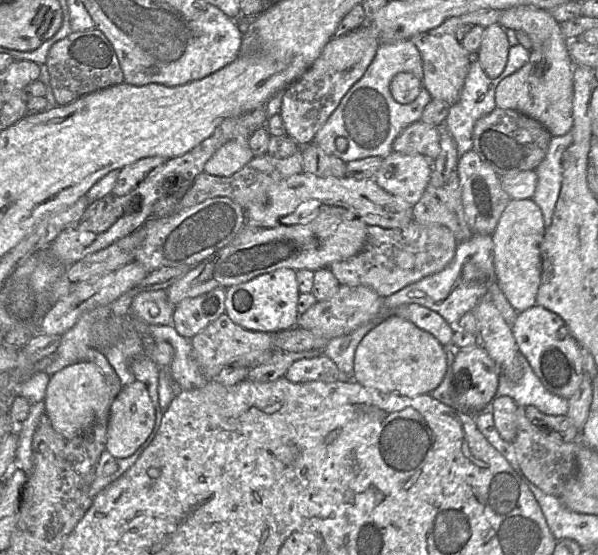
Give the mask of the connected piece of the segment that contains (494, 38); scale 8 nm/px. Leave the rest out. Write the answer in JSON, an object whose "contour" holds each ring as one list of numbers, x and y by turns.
{"contour":[[500,24,484,28,476,59,489,78,496,79,502,74,507,64,510,47,505,29]]}

